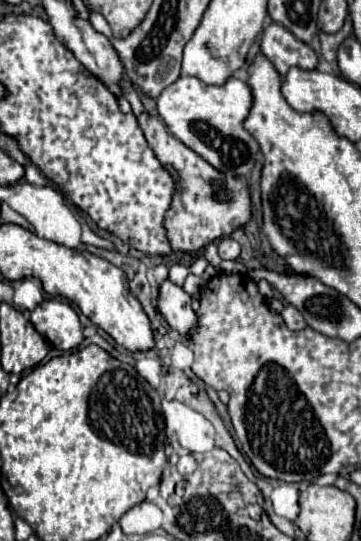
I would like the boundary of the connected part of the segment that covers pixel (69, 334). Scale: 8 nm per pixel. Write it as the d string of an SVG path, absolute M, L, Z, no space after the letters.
M46 299L30 313L30 321L36 331L60 351L76 349L84 341L78 313L70 307L70 303Z

